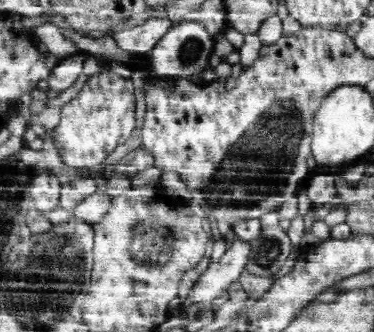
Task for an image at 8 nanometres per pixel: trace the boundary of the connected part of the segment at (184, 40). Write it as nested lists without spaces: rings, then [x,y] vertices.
[[[183,20],[175,27],[170,27],[157,46],[148,54],[147,70],[153,75],[171,75],[186,77],[190,74],[203,73],[211,66],[211,56],[214,56],[215,35],[209,33],[203,22]]]

